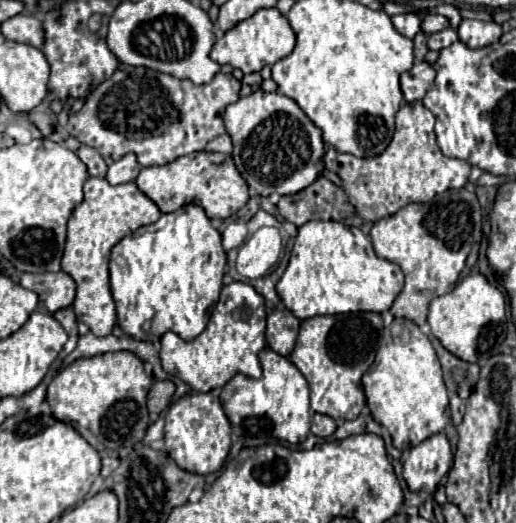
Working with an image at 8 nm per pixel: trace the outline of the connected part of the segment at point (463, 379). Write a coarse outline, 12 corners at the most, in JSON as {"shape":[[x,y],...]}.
{"shape":[[430,336],[450,392],[468,398],[480,366],[458,360]]}

